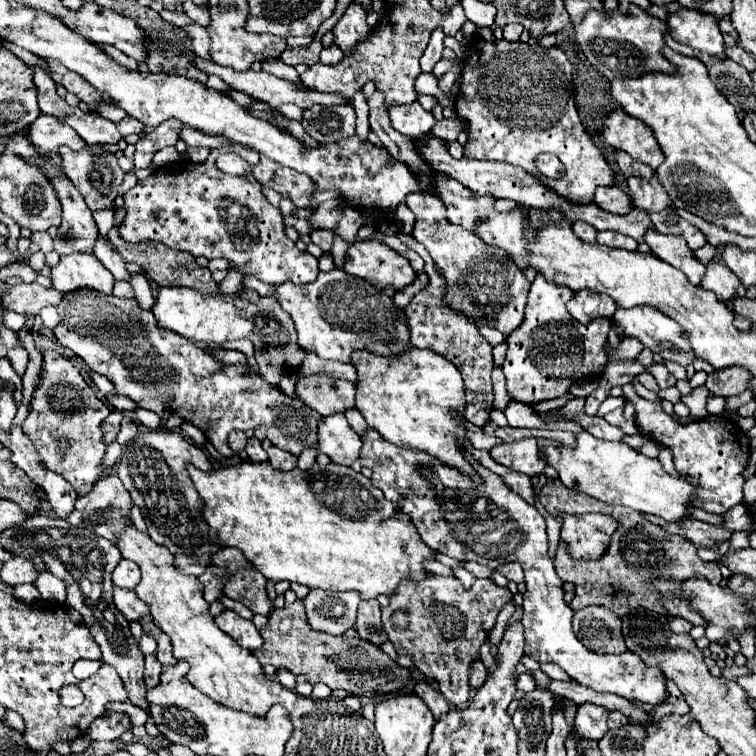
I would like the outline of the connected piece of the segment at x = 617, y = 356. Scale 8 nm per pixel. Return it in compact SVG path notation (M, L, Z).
M622 337L620 345L616 349L612 349L610 345L606 345L604 349L606 349L606 355L610 361L632 361L632 359L638 359L644 345L634 337Z

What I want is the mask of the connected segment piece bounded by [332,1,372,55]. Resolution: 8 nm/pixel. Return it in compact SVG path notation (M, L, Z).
M352 1L344 15L338 19L338 23L334 25L332 33L334 43L344 51L344 55L350 55L354 47L366 41L366 37L370 37L372 33L372 29L366 23L366 11L356 1Z

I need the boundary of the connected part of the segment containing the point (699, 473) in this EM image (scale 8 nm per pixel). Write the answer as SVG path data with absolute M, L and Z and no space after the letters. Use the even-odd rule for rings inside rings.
M632 385L622 387L624 399L634 403L636 407L636 423L642 435L648 439L656 441L658 445L664 445L670 449L674 455L674 465L676 471L686 477L694 477L700 481L700 487L696 489L698 497L706 501L702 505L704 511L710 513L726 513L734 505L742 503L742 469L748 463L750 457L750 441L746 433L732 421L728 421L724 415L708 415L704 419L692 421L688 425L678 425L674 423L666 413L659 402L646 401L636 395Z

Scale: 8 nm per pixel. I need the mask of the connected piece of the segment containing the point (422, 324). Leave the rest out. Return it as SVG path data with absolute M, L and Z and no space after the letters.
M426 255L422 259L424 259L424 273L428 275L428 285L420 293L416 293L414 299L404 309L408 315L410 333L412 333L412 347L436 351L444 359L452 361L456 365L456 369L462 373L462 377L466 381L466 389L476 391L478 379L480 377L484 379L486 377L484 371L490 373L490 369L494 365L492 363L492 345L478 333L476 325L470 323L470 319L466 319L466 315L454 313L452 309L442 305L446 283L442 281L442 275L434 269L432 257Z

